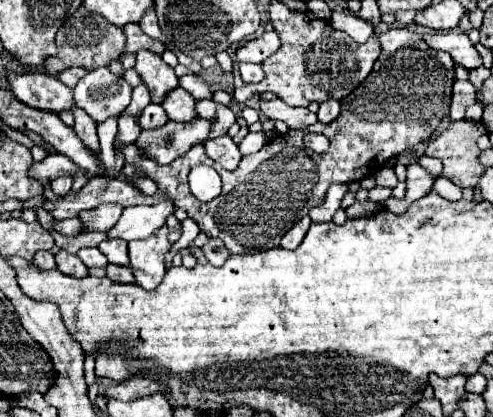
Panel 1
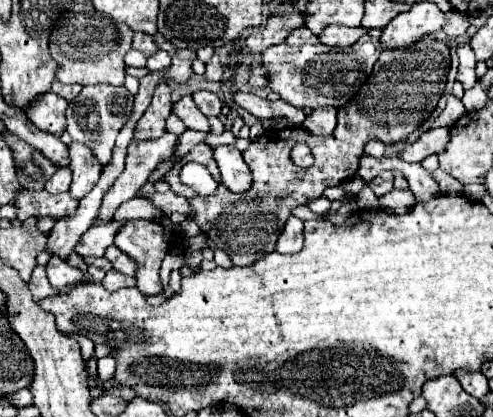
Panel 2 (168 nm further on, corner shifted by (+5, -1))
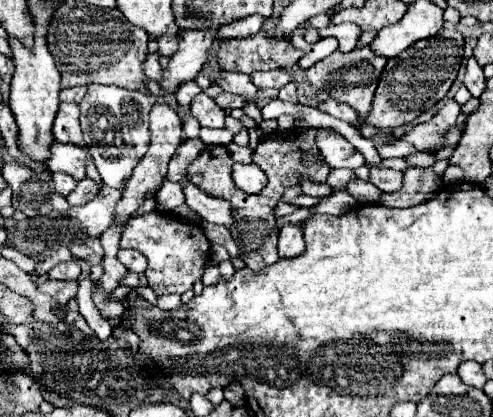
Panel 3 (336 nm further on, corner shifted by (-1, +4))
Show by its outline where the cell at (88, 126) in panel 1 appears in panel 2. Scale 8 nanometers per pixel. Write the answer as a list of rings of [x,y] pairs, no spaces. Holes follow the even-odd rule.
[[[72,143],[70,145],[70,169],[72,169],[70,195],[80,201],[96,185],[100,177],[100,163],[94,159],[94,155],[90,153],[86,145]]]

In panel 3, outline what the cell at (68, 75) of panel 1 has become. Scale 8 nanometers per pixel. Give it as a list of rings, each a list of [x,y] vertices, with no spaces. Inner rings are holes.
[[[74,86],[74,88],[64,88],[60,92],[60,100],[68,100],[68,102],[80,102],[86,94],[86,86]]]

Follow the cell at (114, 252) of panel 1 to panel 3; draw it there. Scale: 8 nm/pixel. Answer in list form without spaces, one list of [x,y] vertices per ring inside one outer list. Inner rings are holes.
[[[120,248],[118,250],[118,260],[132,272],[144,272],[146,270],[146,264],[148,260],[144,258],[144,254],[136,252],[136,250],[130,250],[130,248]]]

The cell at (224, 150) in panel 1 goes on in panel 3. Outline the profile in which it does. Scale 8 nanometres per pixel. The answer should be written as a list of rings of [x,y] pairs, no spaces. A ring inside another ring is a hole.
[[[234,162],[232,178],[236,186],[248,194],[258,194],[266,184],[266,174],[256,164],[242,164]]]

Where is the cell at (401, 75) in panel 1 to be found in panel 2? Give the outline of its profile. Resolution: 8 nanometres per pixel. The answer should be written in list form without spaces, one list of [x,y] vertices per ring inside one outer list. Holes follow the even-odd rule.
[[[434,39],[432,51],[418,51],[416,45],[410,45],[408,49],[384,49],[366,85],[360,87],[358,95],[338,111],[338,125],[332,135],[318,137],[302,127],[286,127],[264,131],[264,135],[260,135],[248,145],[248,149],[244,151],[244,161],[248,163],[254,177],[252,187],[248,191],[234,195],[220,183],[220,172],[216,167],[212,149],[206,143],[196,145],[184,159],[180,159],[170,169],[170,173],[166,173],[164,181],[172,187],[172,179],[178,179],[182,165],[190,161],[202,163],[218,183],[218,189],[212,195],[196,195],[184,185],[174,185],[172,191],[178,191],[188,199],[188,203],[196,211],[192,219],[200,225],[200,231],[210,237],[218,249],[226,251],[234,265],[252,265],[254,261],[274,251],[276,239],[284,229],[290,211],[296,205],[306,205],[308,201],[322,197],[322,191],[326,187],[334,187],[356,175],[360,155],[370,139],[378,139],[384,145],[392,145],[404,141],[412,131],[416,131],[422,121],[428,119],[430,113],[436,109],[446,87],[448,69],[450,51],[448,45],[440,39]],[[296,143],[306,143],[312,149],[316,159],[312,167],[302,169],[292,163],[290,149]]]

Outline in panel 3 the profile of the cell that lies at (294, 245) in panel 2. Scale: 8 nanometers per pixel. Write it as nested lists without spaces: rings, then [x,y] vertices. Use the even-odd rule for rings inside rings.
[[[286,224],[280,228],[278,238],[278,254],[280,258],[292,258],[304,252],[304,238],[302,228],[298,224]]]

